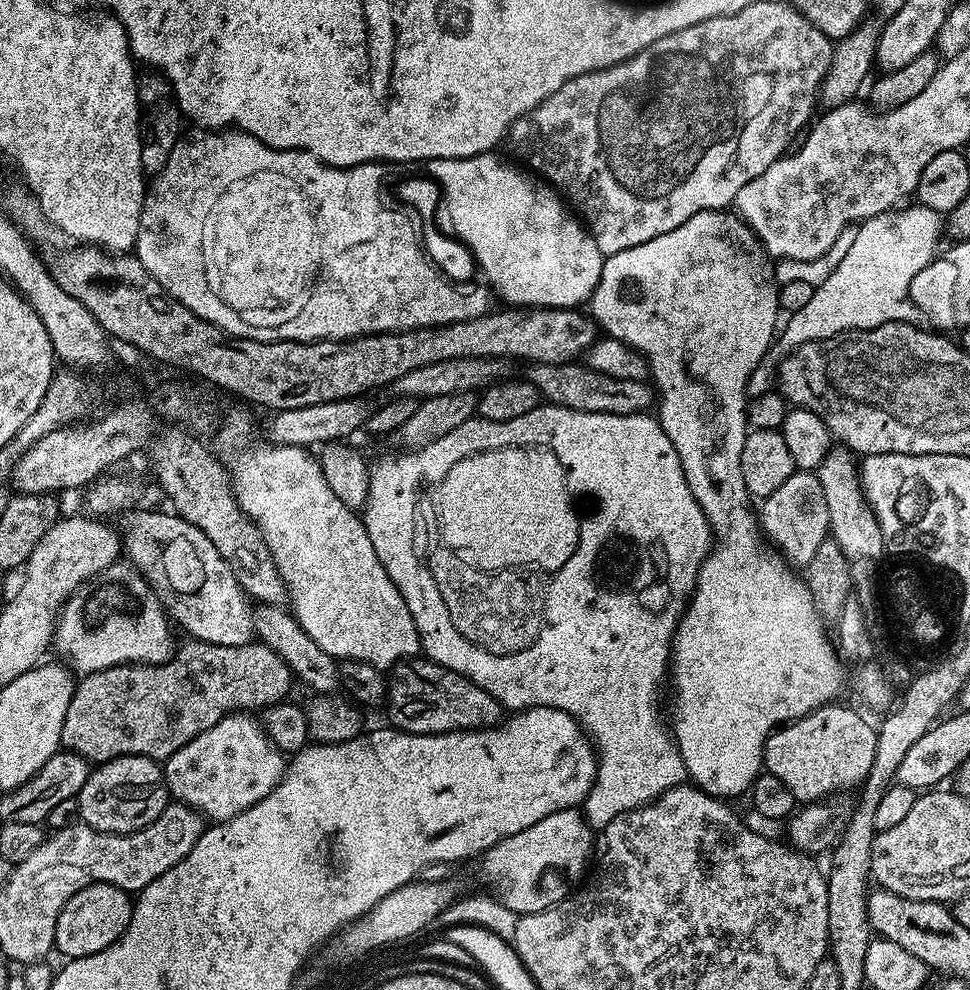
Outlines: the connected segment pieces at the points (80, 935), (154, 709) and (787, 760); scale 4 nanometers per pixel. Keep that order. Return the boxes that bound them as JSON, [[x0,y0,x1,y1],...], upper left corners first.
[[55,884,133,960],[61,638,293,765],[763,702,876,802]]

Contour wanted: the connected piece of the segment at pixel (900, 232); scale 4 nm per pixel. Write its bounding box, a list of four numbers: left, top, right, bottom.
[748,202,942,394]

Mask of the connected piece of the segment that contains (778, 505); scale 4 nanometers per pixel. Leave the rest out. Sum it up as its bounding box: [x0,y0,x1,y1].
[759,471,830,566]

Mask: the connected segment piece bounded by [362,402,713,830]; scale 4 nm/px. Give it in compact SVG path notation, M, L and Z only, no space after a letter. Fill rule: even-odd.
M542 402L530 414L522 414L518 418L509 418L506 422L490 422L490 418L471 416L462 426L450 430L450 434L442 434L442 438L434 438L426 446L412 450L404 450L399 453L401 456L388 456L385 460L373 463L369 471L369 490L366 494L366 502L362 509L362 519L366 526L366 534L370 534L370 543L374 545L374 554L378 554L378 562L386 566L386 574L390 574L390 582L398 586L398 594L406 598L406 607L410 609L410 615L414 617L414 626L420 635L420 647L427 659L434 661L438 666L446 670L454 670L454 674L462 674L474 682L474 686L482 686L486 694L490 694L500 703L504 710L523 710L525 708L560 708L566 714L570 714L580 723L584 729L585 736L592 741L593 749L598 757L596 766L596 777L592 783L590 794L585 798L582 805L584 819L592 825L593 829L602 830L614 818L618 818L621 812L629 812L632 808L641 808L652 800L657 800L666 790L685 783L686 773L684 763L680 757L680 751L676 748L676 741L669 725L660 717L660 687L666 684L666 677L670 672L670 649L672 639L676 633L676 627L680 624L680 618L684 615L684 609L690 603L690 597L696 590L696 579L702 562L708 557L712 550L712 527L708 519L702 514L702 506L690 494L690 486L684 477L682 462L666 434L662 430L659 419L655 415L635 412L634 414L594 414L582 410L570 410L559 408L557 404ZM546 445L547 449L557 456L558 462L565 470L565 481L568 483L568 490L573 497L588 500L584 504L585 511L582 512L581 528L584 535L577 542L574 550L562 570L555 573L555 583L552 585L552 600L548 600L548 632L540 636L540 644L532 648L532 652L524 652L524 656L512 656L512 660L492 660L492 656L484 656L484 652L476 652L472 644L464 644L460 636L456 636L456 628L448 624L448 612L444 612L444 604L440 604L440 595L436 596L436 587L433 585L432 572L428 566L422 566L412 555L411 537L412 531L418 519L416 513L416 495L420 492L420 484L428 483L435 486L447 474L456 462L468 458L470 455L482 454L484 451L498 450L504 447L534 448Z

